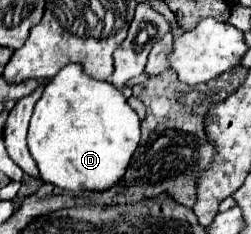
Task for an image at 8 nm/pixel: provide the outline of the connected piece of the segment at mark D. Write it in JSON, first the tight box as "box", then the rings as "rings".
{"box":[28,64,140,190],"rings":[[[66,64],[44,88],[42,98],[34,106],[34,114],[28,128],[28,150],[36,160],[40,170],[40,178],[50,182],[62,190],[106,190],[106,186],[114,186],[140,142],[140,120],[138,114],[130,108],[120,90],[116,90],[110,82],[94,80],[84,72],[80,64]]]}

